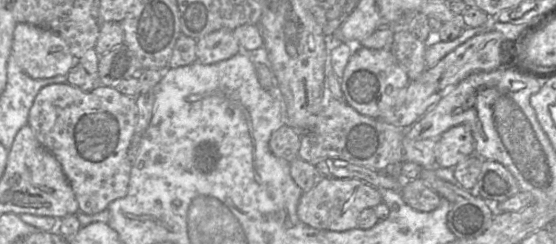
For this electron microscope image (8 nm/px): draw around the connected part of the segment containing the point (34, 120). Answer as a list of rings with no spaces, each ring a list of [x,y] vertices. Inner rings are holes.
[[[69,83],[41,88],[28,121],[41,145],[60,163],[79,211],[88,215],[106,210],[110,203],[127,195],[132,169],[128,150],[136,123],[137,105],[133,97],[108,86],[83,92]]]

